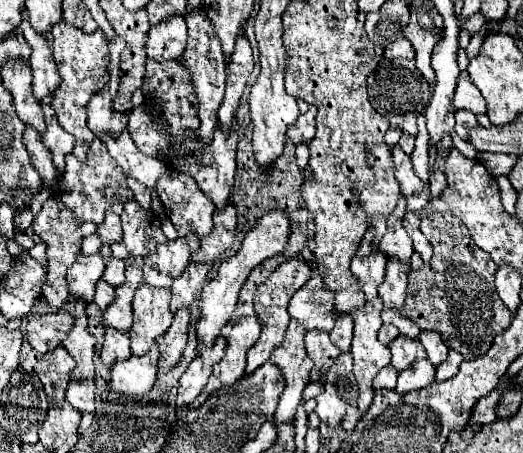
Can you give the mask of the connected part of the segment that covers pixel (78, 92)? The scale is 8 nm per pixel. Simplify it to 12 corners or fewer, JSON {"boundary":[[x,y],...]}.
{"boundary":[[51,29],[59,125],[83,161],[95,135],[87,103],[107,81],[103,31]]}

